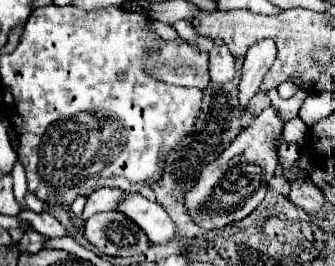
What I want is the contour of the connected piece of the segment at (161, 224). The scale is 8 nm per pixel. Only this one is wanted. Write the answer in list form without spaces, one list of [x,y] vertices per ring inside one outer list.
[[[125,192],[115,210],[131,218],[147,234],[151,244],[165,244],[175,236],[175,224],[165,208],[137,192]]]

